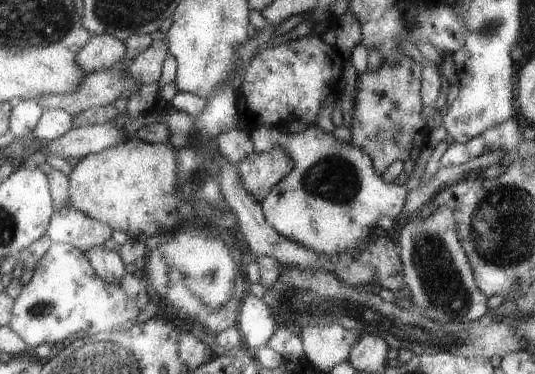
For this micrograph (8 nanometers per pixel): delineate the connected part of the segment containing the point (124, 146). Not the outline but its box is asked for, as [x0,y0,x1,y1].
[70,139,238,242]

